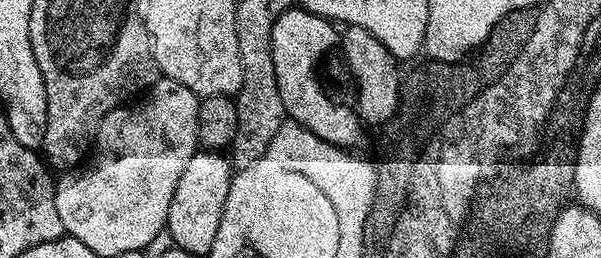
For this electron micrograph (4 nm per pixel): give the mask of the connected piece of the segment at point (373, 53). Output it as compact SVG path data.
M357 25L347 26L342 33L342 49L344 45L344 61L356 80L356 102L354 108L360 114L360 120L365 126L377 125L383 127L394 114L400 102L400 86L402 72L398 66L397 58L384 46L377 37L370 35Z

